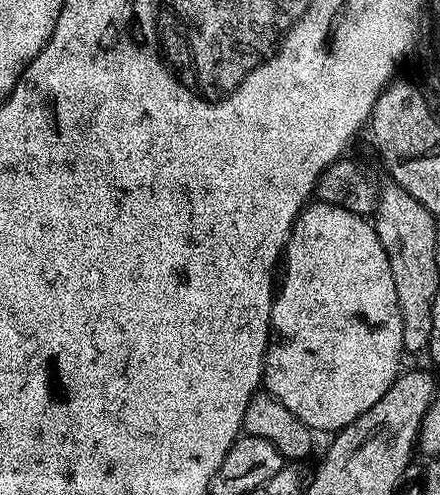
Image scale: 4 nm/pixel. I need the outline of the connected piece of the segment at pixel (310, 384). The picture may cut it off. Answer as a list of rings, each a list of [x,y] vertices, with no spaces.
[[[315,200],[307,205],[298,214],[298,219],[294,223],[294,229],[290,232],[290,238],[286,244],[284,269],[285,265],[286,274],[283,277],[281,274],[274,305],[270,309],[270,327],[274,338],[271,340],[270,348],[266,350],[266,366],[262,372],[262,385],[265,392],[273,395],[280,403],[284,403],[284,407],[288,407],[288,411],[292,411],[292,415],[296,415],[296,419],[303,421],[309,429],[337,431],[348,427],[356,419],[360,419],[360,415],[364,415],[364,411],[368,411],[368,407],[380,403],[384,391],[388,391],[388,387],[392,387],[392,383],[398,378],[398,374],[403,368],[402,320],[400,319],[400,303],[396,299],[396,279],[392,279],[390,260],[380,243],[373,224],[363,214],[344,211],[344,207],[336,207],[328,204],[327,201],[320,200]]]

